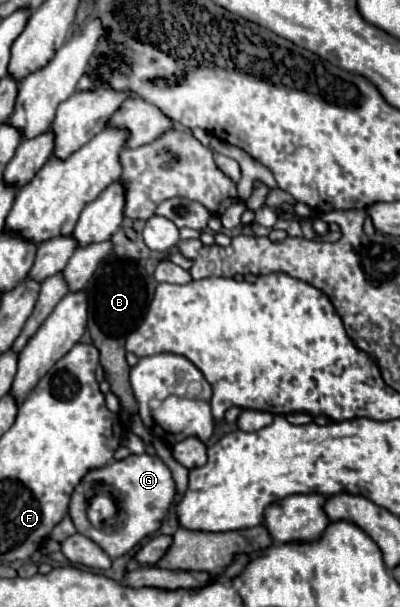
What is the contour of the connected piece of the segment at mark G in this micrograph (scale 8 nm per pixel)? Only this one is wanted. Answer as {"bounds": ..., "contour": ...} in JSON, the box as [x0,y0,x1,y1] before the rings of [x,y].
{"bounds":[69,455,175,559],"contour":[[[129,455],[123,461],[113,461],[101,469],[91,471],[89,475],[97,475],[93,477],[93,481],[105,481],[107,485],[115,487],[121,495],[121,507],[125,511],[125,523],[119,529],[113,531],[103,531],[91,525],[91,521],[87,519],[87,497],[85,497],[85,481],[75,489],[73,497],[71,497],[71,505],[69,505],[69,515],[77,527],[77,531],[81,535],[87,535],[91,541],[95,541],[111,559],[117,559],[121,555],[127,555],[141,539],[153,535],[159,527],[163,517],[167,515],[173,499],[175,499],[175,481],[173,475],[169,471],[169,467],[157,457],[157,455]]]}

